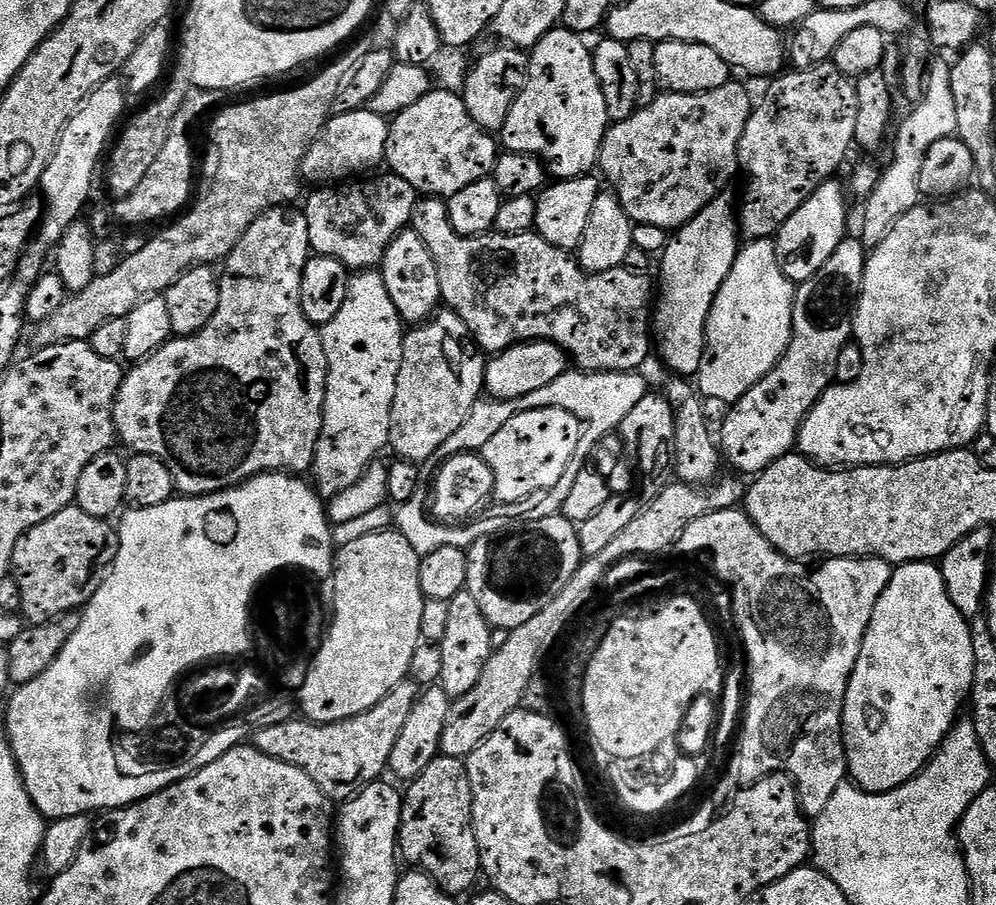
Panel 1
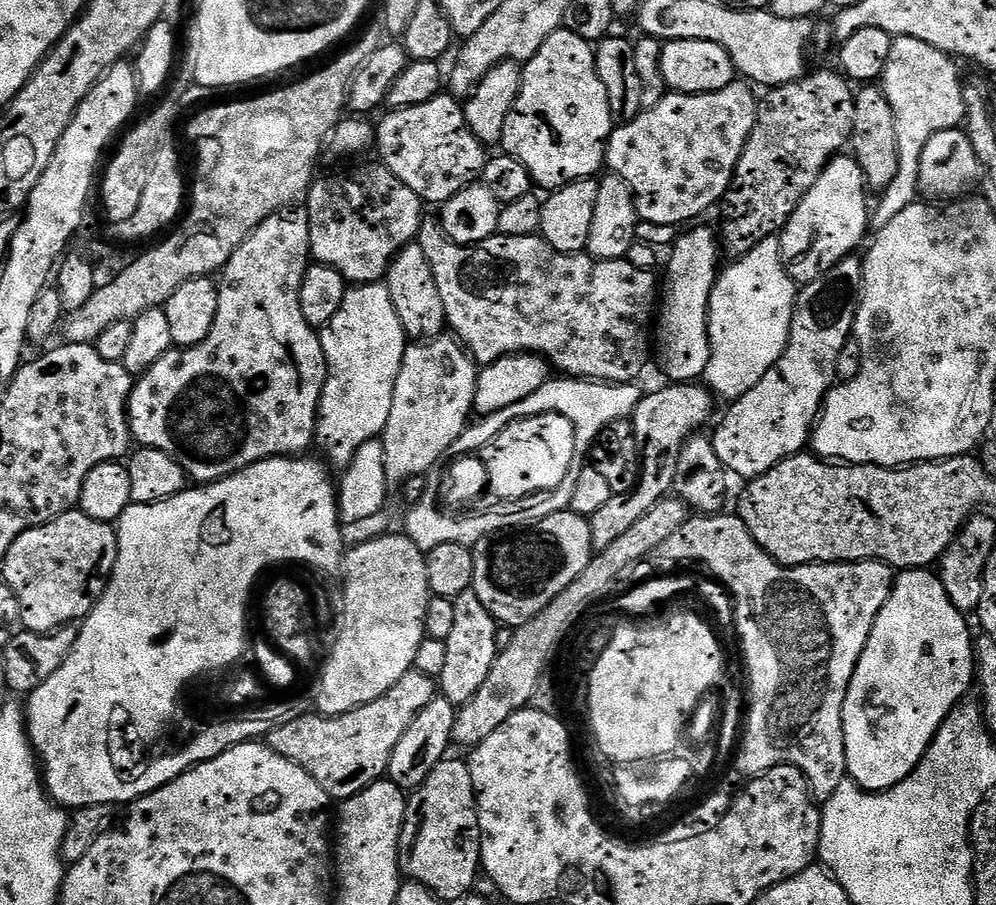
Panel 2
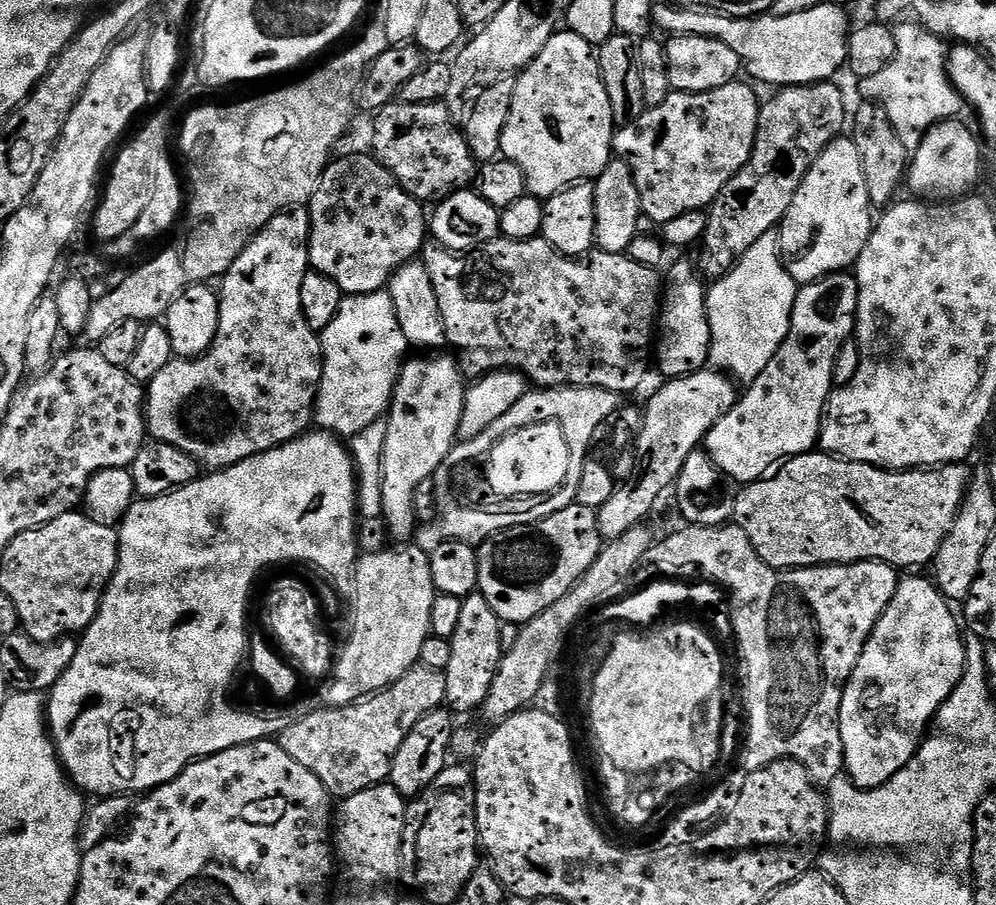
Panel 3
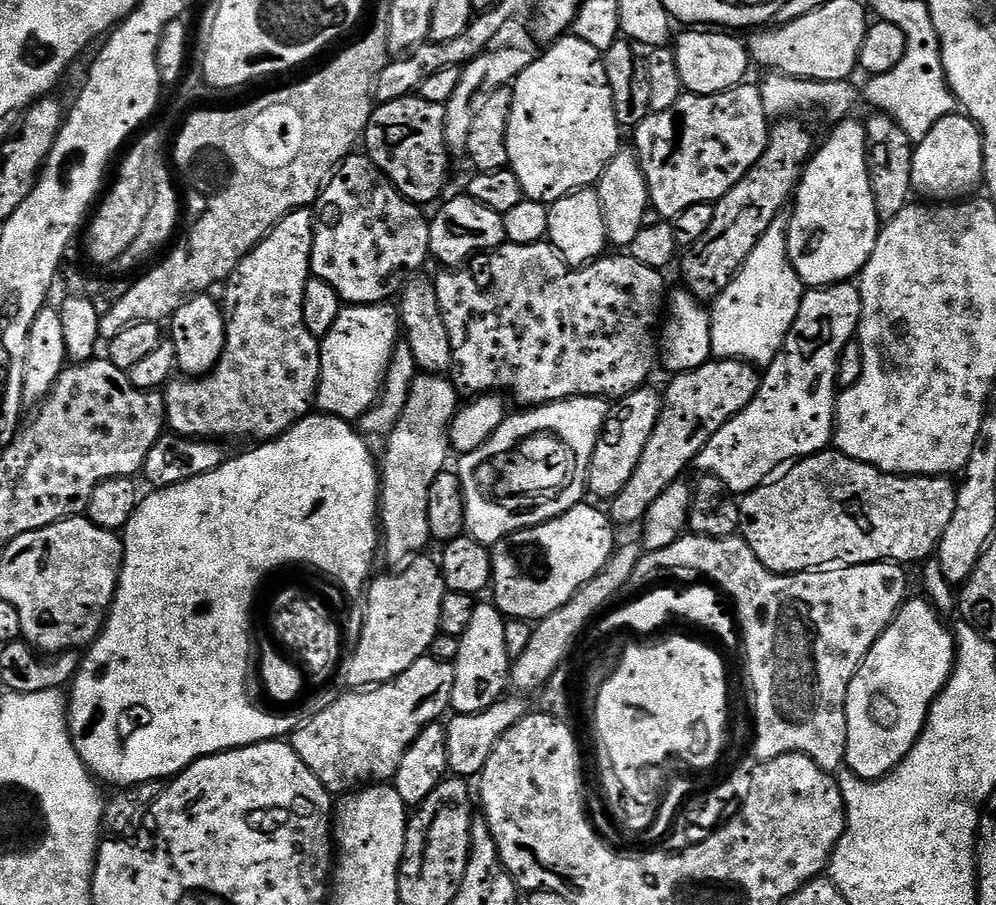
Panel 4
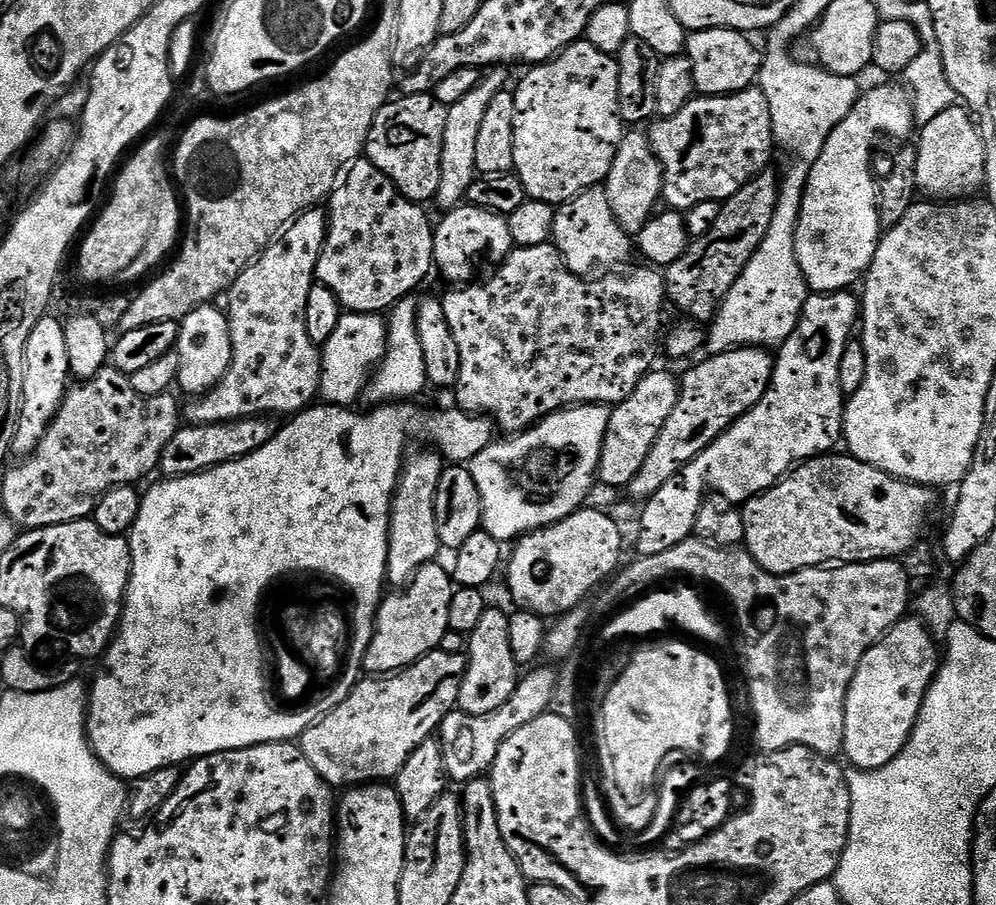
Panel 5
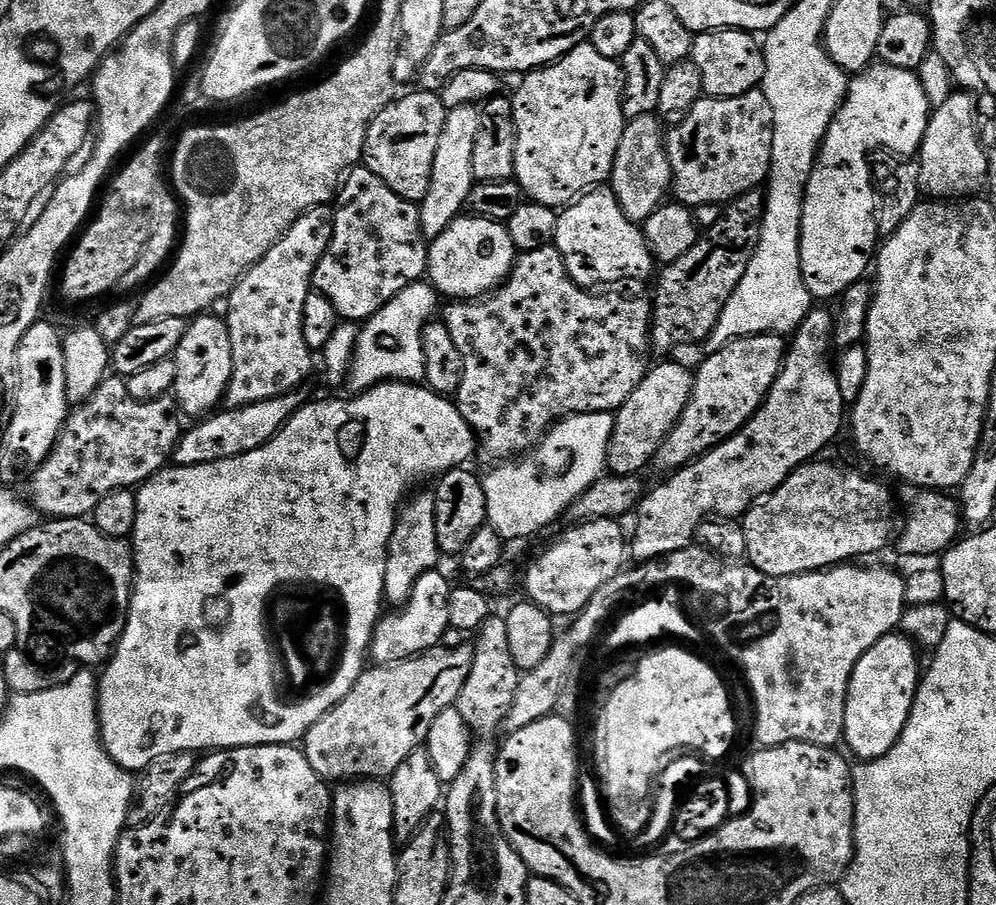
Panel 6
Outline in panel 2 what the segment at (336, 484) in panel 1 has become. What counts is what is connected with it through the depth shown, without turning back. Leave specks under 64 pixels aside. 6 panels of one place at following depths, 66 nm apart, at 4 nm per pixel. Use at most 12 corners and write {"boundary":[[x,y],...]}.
{"boundary":[[384,282],[319,329],[316,419],[344,470],[383,437],[410,341]]}

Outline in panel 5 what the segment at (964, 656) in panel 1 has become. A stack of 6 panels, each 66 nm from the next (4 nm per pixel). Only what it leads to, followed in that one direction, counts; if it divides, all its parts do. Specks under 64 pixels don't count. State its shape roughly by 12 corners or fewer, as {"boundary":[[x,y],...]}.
{"boundary":[[922,621],[866,650],[843,755],[886,766],[906,746],[942,659]]}

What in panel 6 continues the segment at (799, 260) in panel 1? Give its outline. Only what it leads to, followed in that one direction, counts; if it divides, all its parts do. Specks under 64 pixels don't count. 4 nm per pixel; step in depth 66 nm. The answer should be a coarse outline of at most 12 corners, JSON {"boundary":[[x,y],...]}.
{"boundary":[[919,75],[848,82],[804,195],[800,261],[835,301],[878,252],[868,152],[919,153]]}

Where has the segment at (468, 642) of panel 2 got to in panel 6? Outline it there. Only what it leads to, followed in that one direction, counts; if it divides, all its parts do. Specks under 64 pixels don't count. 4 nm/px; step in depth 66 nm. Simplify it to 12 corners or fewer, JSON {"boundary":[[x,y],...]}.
{"boundary":[[503,615],[475,637],[454,707],[477,737],[508,719],[522,675]]}

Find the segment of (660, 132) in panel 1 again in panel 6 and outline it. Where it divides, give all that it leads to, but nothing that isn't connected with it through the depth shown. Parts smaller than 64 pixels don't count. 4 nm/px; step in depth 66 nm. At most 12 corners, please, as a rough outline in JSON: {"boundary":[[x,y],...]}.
{"boundary":[[763,87],[705,98],[667,133],[675,199],[727,206],[767,181]]}

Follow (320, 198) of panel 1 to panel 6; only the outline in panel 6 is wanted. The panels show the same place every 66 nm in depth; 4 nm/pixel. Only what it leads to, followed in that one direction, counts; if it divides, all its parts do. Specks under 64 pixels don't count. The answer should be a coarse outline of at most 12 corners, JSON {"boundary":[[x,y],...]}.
{"boundary":[[357,166],[312,287],[366,321],[425,279],[419,207]]}

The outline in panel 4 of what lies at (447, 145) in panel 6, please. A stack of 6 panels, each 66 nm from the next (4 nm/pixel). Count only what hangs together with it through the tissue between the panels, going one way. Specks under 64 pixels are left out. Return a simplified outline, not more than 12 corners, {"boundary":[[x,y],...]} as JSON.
{"boundary":[[493,46],[463,65],[444,105],[449,153],[467,153],[470,130],[494,90],[534,59]]}

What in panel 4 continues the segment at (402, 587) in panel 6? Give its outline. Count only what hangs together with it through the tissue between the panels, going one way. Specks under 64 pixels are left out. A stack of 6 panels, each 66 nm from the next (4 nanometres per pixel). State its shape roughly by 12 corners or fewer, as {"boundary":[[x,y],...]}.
{"boundary":[[420,374],[386,437],[380,510],[392,566],[433,539],[458,389]]}

